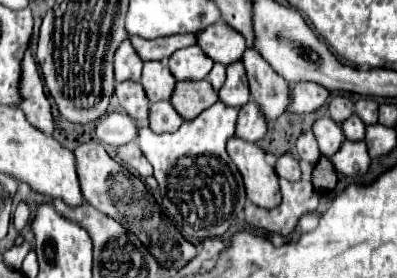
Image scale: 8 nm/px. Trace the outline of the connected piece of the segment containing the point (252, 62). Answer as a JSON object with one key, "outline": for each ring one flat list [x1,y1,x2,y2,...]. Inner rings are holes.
{"outline":[[246,49,242,61,246,67,252,99,260,105,268,123,278,119,278,115,288,107,290,85,258,55,258,51]]}

